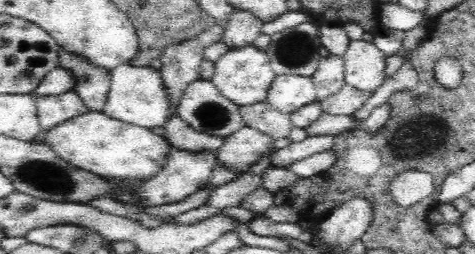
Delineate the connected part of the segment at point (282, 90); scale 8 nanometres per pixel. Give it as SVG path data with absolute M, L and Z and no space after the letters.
M277 75L268 92L268 101L276 111L293 114L318 102L312 76Z

